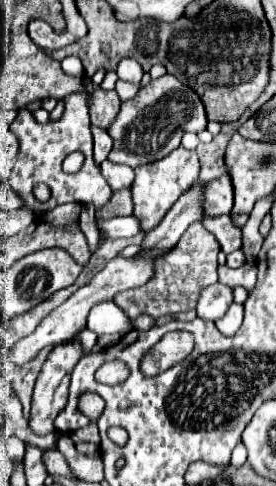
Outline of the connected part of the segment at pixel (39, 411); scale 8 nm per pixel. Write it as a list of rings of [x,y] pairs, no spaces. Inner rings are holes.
[[[76,336],[74,340],[68,340],[66,344],[54,346],[52,352],[48,354],[46,362],[42,364],[42,370],[40,370],[40,376],[36,380],[36,388],[34,388],[32,414],[30,414],[30,426],[36,434],[48,434],[54,430],[54,418],[66,406],[66,400],[68,400],[70,372],[74,370],[74,364],[78,364],[78,360],[82,356],[84,356],[84,348],[80,344],[80,336]]]

